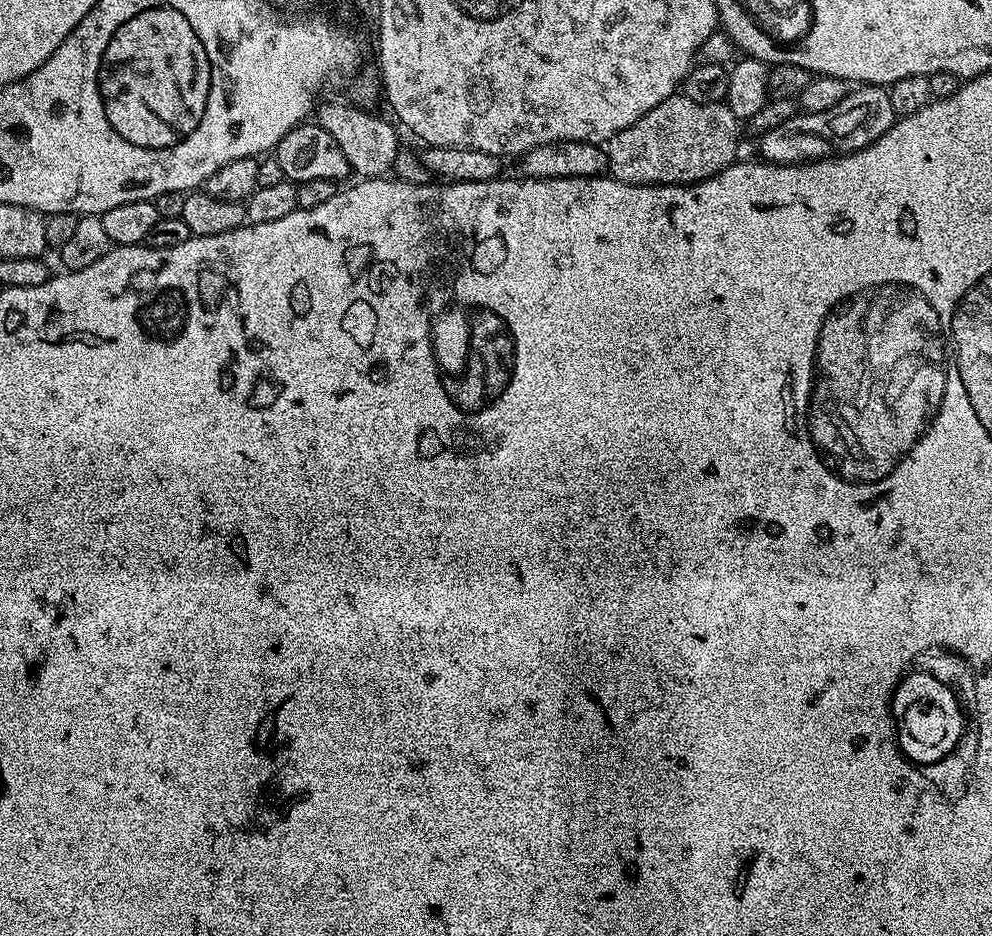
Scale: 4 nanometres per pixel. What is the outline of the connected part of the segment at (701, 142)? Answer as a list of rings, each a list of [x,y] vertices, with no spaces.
[[[673,94],[658,102],[654,110],[638,118],[634,126],[626,126],[626,130],[614,134],[606,141],[608,172],[613,180],[627,184],[697,184],[699,180],[710,178],[737,163],[736,143],[740,136],[736,133],[736,127],[736,115],[727,104],[699,104],[690,102],[690,98],[682,94]]]

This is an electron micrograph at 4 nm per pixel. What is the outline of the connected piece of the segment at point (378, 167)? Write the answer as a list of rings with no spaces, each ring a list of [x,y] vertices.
[[[332,100],[329,104],[323,104],[315,109],[314,122],[322,130],[326,130],[326,134],[330,134],[334,142],[338,142],[349,169],[353,173],[357,172],[357,177],[360,178],[380,178],[391,173],[395,156],[402,147],[402,141],[396,137],[397,125],[391,119],[383,120],[367,107],[357,106],[352,102],[339,104]]]

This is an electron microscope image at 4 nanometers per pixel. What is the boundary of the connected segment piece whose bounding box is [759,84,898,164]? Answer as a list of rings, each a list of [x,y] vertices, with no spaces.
[[[878,84],[856,86],[849,91],[846,98],[842,98],[842,102],[838,102],[838,106],[822,110],[822,114],[804,112],[785,124],[774,126],[774,130],[763,133],[759,137],[759,155],[770,164],[799,164],[807,161],[810,156],[808,144],[804,140],[796,140],[796,124],[808,136],[829,140],[836,147],[833,149],[841,153],[856,152],[859,148],[870,146],[878,138],[882,138],[882,134],[886,134],[886,130],[890,130],[897,119],[894,106],[890,106],[887,87]]]

